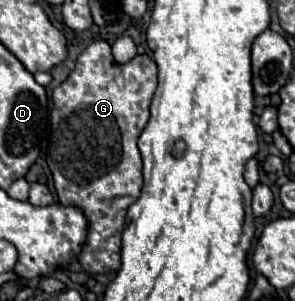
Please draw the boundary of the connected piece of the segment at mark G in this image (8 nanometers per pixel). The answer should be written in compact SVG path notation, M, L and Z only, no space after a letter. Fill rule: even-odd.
M93 41L75 63L69 77L53 91L51 113L51 143L47 165L53 175L55 191L61 205L79 205L89 219L89 237L79 255L85 271L99 275L121 267L121 233L125 225L127 207L139 197L143 187L143 163L137 149L137 137L149 121L149 105L157 87L157 65L149 55L135 55L131 61L119 65L113 59L107 41Z

